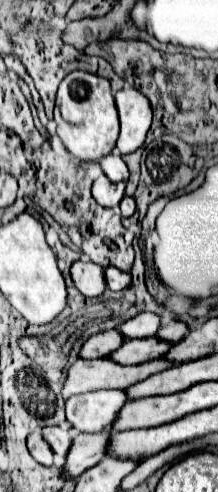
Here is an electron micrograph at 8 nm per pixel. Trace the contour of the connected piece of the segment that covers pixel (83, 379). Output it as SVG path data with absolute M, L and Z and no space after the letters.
M107 356L93 358L93 360L79 358L69 368L69 374L67 374L67 380L63 386L63 396L69 398L73 394L95 392L101 388L129 388L129 386L145 380L147 376L163 372L171 366L175 366L175 362L167 360L165 356L159 356L159 358L143 362L143 364L135 364L135 366L117 364Z

